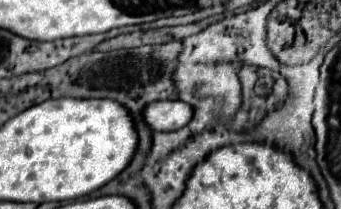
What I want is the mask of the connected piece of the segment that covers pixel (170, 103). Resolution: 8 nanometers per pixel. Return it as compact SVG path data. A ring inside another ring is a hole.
M160 100L154 104L146 104L146 112L142 116L154 132L170 132L190 122L192 108L180 100Z

